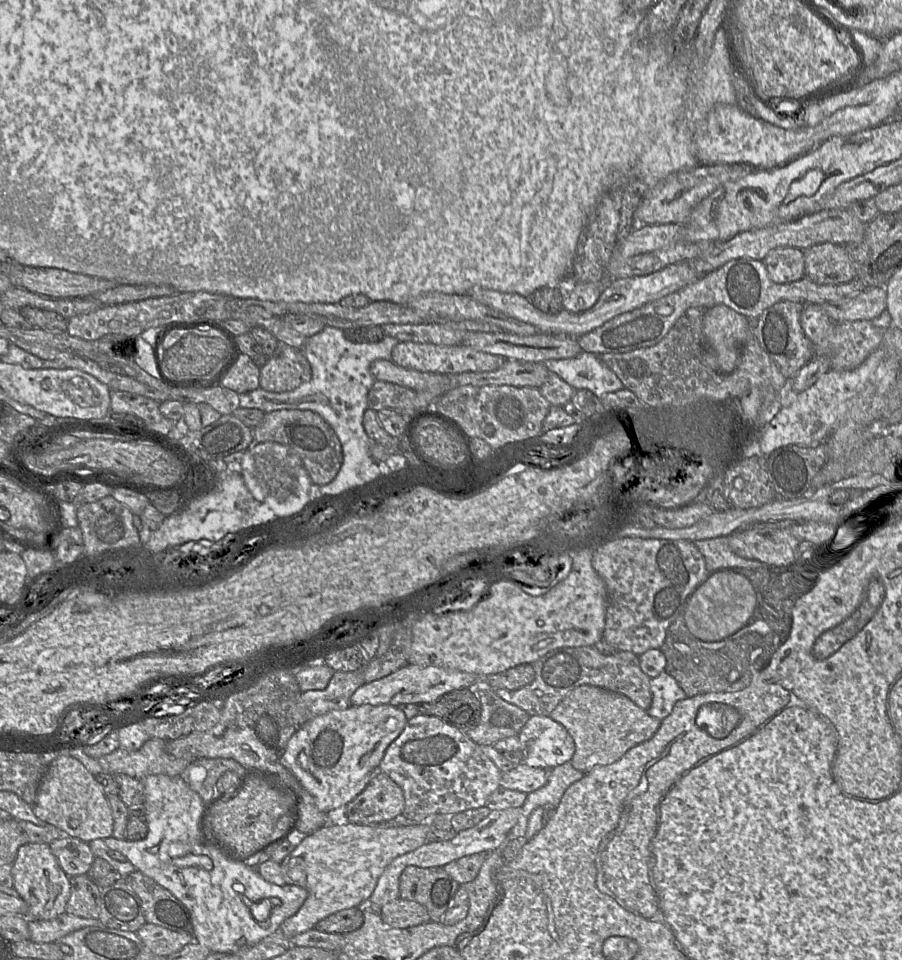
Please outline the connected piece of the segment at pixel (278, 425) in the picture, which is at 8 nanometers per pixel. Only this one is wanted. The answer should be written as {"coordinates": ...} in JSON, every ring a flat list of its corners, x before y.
{"coordinates":[[275,410,266,413,263,421,253,429,254,442,276,442,300,457,312,483,330,483,342,465,342,446,332,426,319,414,310,410]]}

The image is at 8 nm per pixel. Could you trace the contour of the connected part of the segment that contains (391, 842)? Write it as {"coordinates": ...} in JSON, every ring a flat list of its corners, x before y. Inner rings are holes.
{"coordinates":[[339,815,339,816,337,816,336,823,329,823,329,824,321,827,320,829,318,829,316,832,314,832,310,835,307,835,307,836,303,836,301,838,301,841,299,842,299,844,281,862,281,869,282,869,286,884,301,886,301,887,307,889,307,891,308,891,308,896,307,896,305,902,303,903,303,905,301,906,301,908,297,911,297,913,295,913,291,917,287,918,282,923,281,929,282,929,283,933,285,934,285,936,288,939,291,939,292,937,294,937,295,935,297,935,299,933,302,933,309,929,315,928,316,924,323,918,325,918,337,911,340,911,342,909,358,906,363,901,368,900,370,898,370,896,372,895,372,893,377,885,378,879,381,876,381,874,383,873,383,871,385,870,385,868,396,857,406,854,408,852,411,852,411,851,419,848,423,844,425,844,427,842,427,834,431,828,435,828,435,827,431,826,429,820,426,820,426,822,420,822,420,824,396,824,396,818,394,818,387,822,380,822,379,824,357,825,357,824,353,824,353,823,345,821]]}

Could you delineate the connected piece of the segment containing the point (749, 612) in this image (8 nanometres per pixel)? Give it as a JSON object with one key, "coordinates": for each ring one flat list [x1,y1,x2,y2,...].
{"coordinates":[[733,569,720,570,689,597,683,611,686,626,702,641,721,641,747,624,754,613,756,600,754,585,746,576]]}

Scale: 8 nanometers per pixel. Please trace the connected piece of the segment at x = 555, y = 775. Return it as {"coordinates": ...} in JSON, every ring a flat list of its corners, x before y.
{"coordinates":[[570,761,548,769,546,784,526,795,525,802,521,806,519,819,509,831,510,840,525,836,529,816,535,808,556,808,565,791,574,782,580,780,584,774,583,771,574,768]]}

